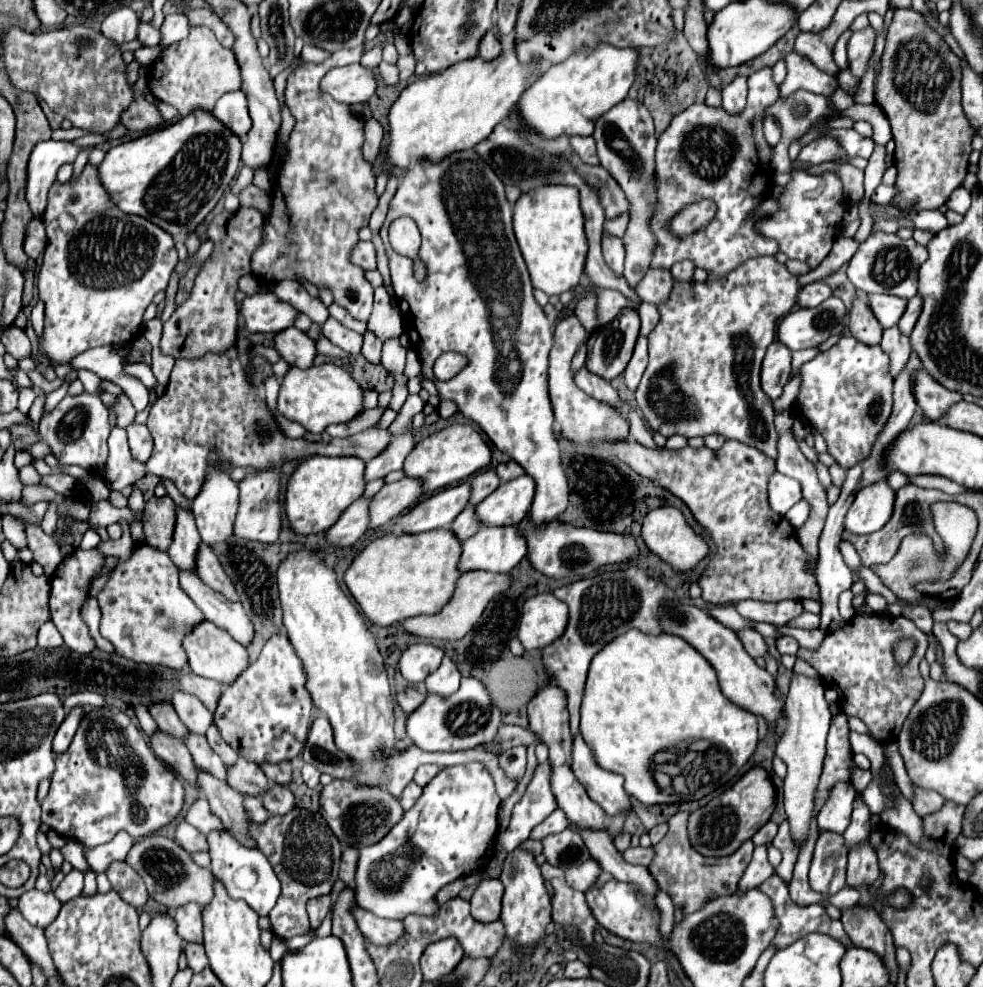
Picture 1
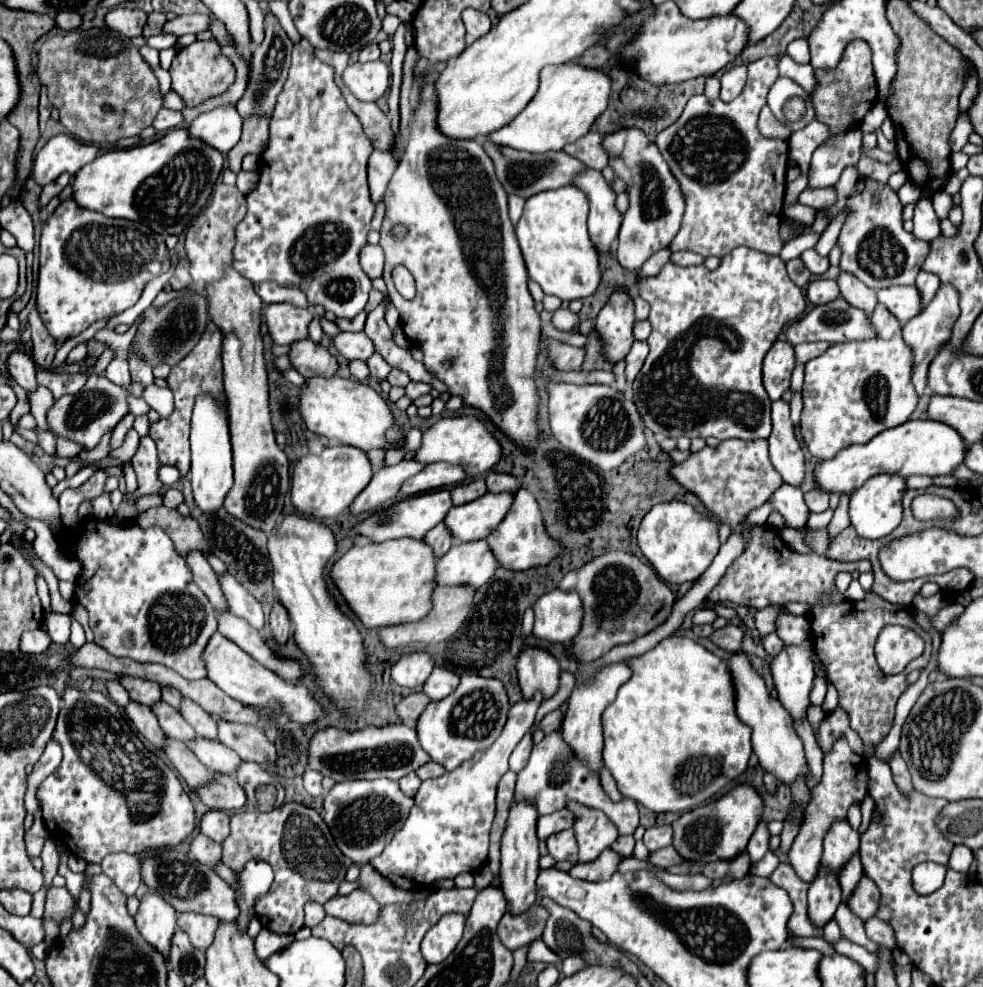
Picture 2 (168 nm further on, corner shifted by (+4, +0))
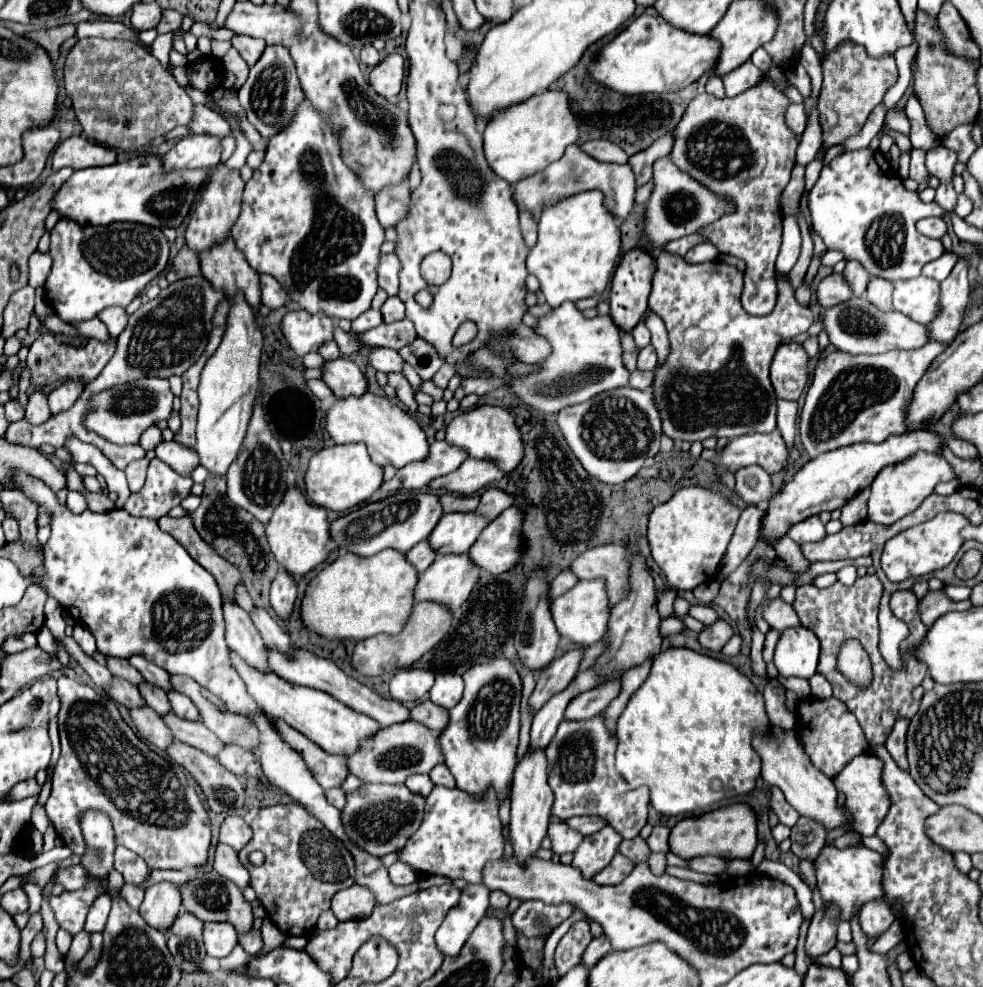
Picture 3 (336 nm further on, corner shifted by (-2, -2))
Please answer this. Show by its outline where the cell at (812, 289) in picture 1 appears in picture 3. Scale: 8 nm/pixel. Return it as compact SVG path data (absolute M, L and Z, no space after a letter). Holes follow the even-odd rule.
M832 273L832 275L824 277L816 289L816 299L818 299L820 307L834 307L840 301L850 299L850 295L852 293L848 289L848 283L842 279L840 273Z

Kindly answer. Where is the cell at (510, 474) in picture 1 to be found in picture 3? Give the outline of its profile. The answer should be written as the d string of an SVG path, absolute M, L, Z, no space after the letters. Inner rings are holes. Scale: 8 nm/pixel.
M486 487L486 491L482 493L482 501L480 501L476 513L484 513L490 519L496 519L512 503L514 503L514 499L512 499L510 493L502 491L502 489L496 489L496 487Z

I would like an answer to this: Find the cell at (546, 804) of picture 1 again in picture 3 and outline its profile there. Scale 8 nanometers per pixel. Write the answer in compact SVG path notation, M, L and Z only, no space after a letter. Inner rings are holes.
M602 715L588 721L562 721L546 747L548 785L554 791L552 815L566 821L574 815L598 815L622 837L636 837L646 825L648 789L630 789L614 767L616 737L608 733Z

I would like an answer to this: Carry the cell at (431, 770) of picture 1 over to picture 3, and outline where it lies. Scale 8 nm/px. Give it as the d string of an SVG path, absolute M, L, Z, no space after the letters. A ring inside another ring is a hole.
M444 763L436 765L432 771L430 771L430 779L434 785L444 785L444 787L454 787L454 777L452 773L448 773L448 767Z

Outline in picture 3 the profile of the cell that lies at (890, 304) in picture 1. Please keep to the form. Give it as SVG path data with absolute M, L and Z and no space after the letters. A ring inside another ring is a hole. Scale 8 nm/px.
M928 277L894 283L894 309L908 315L916 323L928 323L936 317L936 301L940 299L940 285Z

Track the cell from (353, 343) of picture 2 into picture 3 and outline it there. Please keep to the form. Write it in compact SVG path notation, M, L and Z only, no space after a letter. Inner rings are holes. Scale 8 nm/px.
M370 347L368 363L376 371L384 371L384 373L400 371L402 369L402 357L398 355L398 351L388 349L388 347Z

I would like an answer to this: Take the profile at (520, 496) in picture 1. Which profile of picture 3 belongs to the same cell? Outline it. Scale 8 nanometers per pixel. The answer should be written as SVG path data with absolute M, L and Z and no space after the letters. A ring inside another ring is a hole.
M446 513L440 523L436 525L430 545L432 549L436 549L436 553L446 555L446 553L468 553L468 549L476 543L476 539L480 537L480 533L484 531L484 527L490 523L492 519L480 515L480 513Z

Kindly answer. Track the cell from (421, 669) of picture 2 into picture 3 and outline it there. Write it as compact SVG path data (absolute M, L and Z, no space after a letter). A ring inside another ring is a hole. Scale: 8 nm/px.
M400 669L390 681L394 701L418 701L434 685L434 673L426 669Z

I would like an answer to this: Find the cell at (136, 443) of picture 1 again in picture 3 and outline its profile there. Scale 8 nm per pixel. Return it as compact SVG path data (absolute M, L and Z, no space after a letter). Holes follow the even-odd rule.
M154 457L148 465L144 487L128 497L124 509L134 517L160 519L190 495L192 485L190 477L178 475L168 463Z

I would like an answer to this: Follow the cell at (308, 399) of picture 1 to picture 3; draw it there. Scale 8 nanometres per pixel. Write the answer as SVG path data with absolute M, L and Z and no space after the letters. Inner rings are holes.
M366 391L362 397L336 399L328 409L326 431L330 433L334 443L366 443L372 461L380 467L394 465L396 469L400 469L412 461L422 461L428 455L426 435L420 425L388 397L374 395L370 391Z

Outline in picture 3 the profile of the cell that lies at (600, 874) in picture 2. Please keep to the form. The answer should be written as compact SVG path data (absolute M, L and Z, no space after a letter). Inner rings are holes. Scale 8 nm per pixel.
M616 853L614 859L610 861L610 865L606 869L602 869L600 873L596 873L592 877L592 881L596 881L598 885L616 885L624 877L628 877L628 873L632 873L632 869L634 869L634 863L628 861L624 855Z

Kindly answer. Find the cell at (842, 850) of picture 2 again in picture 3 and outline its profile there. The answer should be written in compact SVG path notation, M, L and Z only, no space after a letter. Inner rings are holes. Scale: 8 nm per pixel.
M826 845L820 855L814 861L816 865L816 877L818 877L818 889L822 893L822 899L826 903L834 903L842 911L842 919L850 919L850 915L860 909L864 903L872 899L884 899L880 889L880 877L882 877L882 855L864 847L864 845L852 845L838 849L834 845Z

